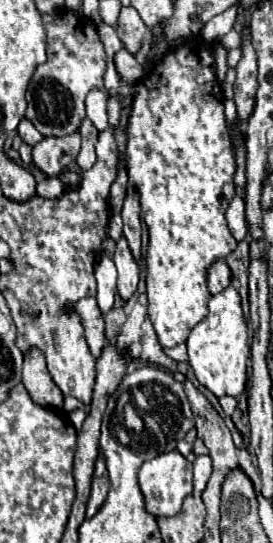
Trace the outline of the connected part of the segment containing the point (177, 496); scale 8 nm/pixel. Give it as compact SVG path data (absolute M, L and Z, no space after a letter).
M177 450L163 452L163 454L155 456L153 460L143 462L143 466L139 470L139 486L145 496L147 512L151 512L157 518L175 516L177 512L181 512L181 504L183 504L185 496L189 496L193 492L191 478L193 478L193 464Z

